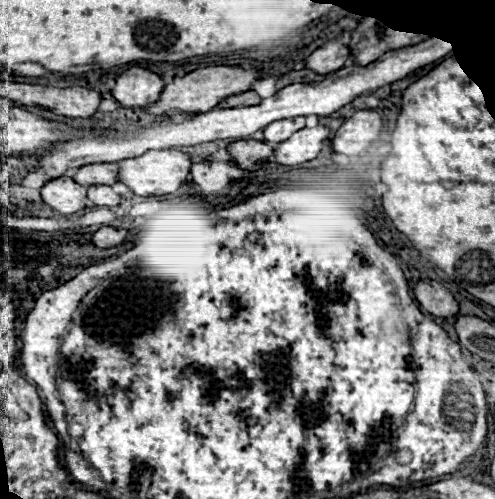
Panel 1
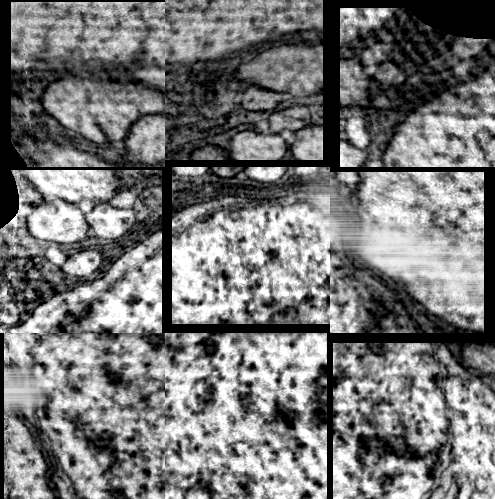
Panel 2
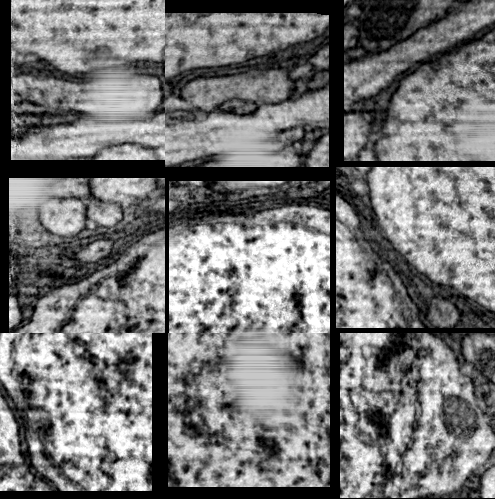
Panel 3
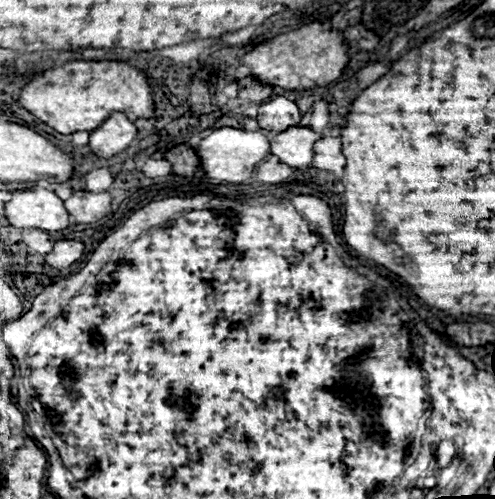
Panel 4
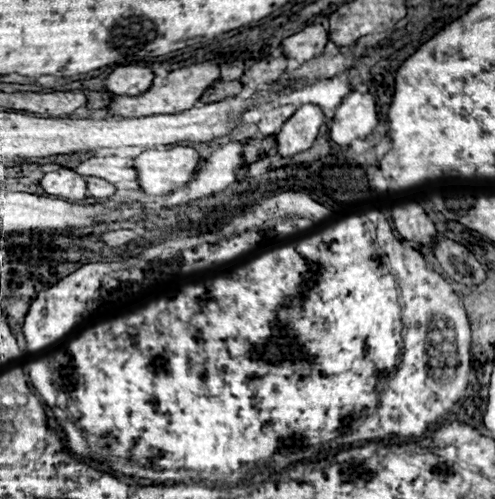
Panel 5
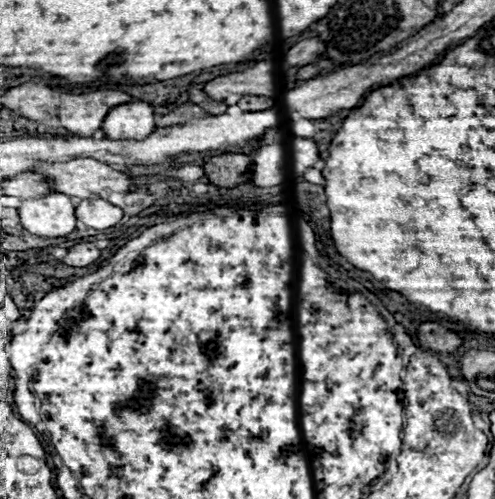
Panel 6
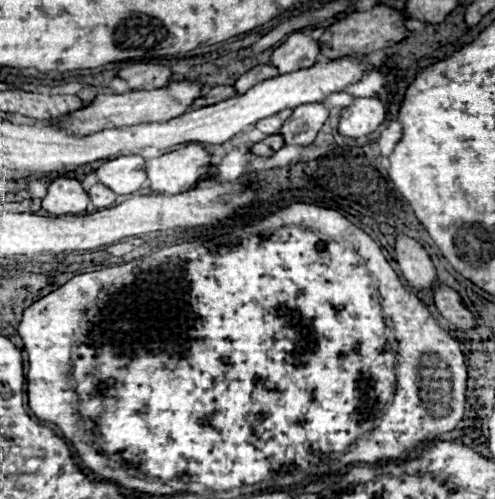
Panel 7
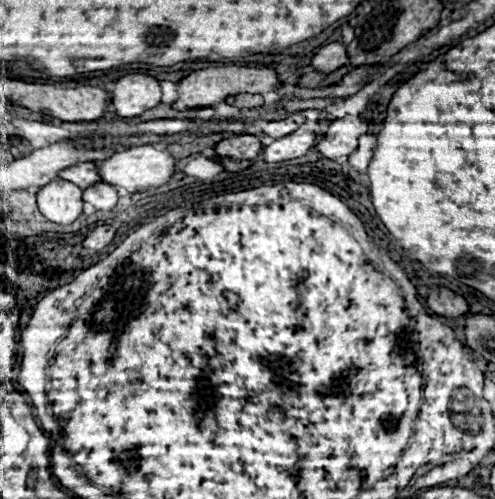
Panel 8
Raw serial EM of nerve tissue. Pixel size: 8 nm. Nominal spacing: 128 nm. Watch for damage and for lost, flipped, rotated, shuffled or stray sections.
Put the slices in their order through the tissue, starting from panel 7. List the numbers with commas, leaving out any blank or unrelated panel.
7, 5, 1, 8, 3, 6, 2, 4

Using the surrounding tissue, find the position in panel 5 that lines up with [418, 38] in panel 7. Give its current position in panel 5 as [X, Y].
[409, 21]

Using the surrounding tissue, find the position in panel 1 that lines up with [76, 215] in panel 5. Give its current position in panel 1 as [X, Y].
[80, 222]

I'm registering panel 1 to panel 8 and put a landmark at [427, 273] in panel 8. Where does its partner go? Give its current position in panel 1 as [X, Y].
[427, 278]

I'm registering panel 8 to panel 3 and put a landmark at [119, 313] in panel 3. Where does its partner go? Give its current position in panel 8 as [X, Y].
[118, 301]

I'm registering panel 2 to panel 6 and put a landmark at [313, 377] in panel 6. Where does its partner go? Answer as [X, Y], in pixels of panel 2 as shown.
[356, 389]

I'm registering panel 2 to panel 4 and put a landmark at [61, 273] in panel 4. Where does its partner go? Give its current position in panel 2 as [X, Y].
[67, 286]

